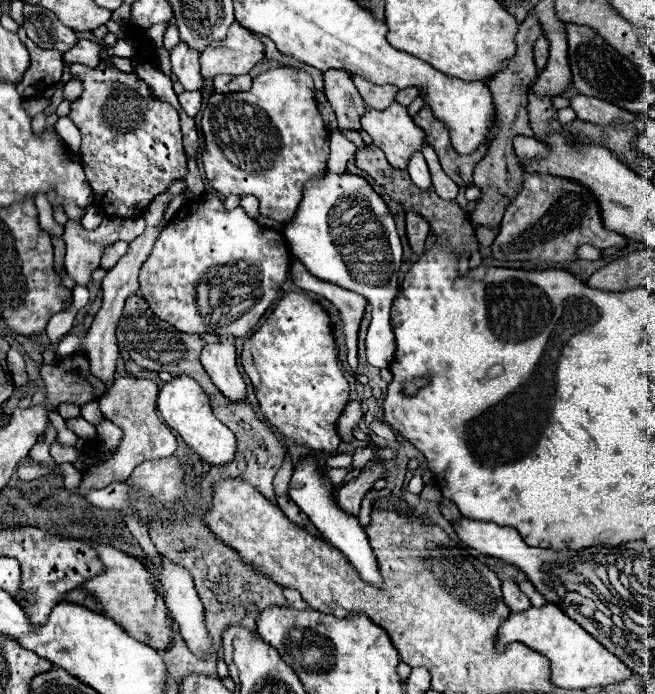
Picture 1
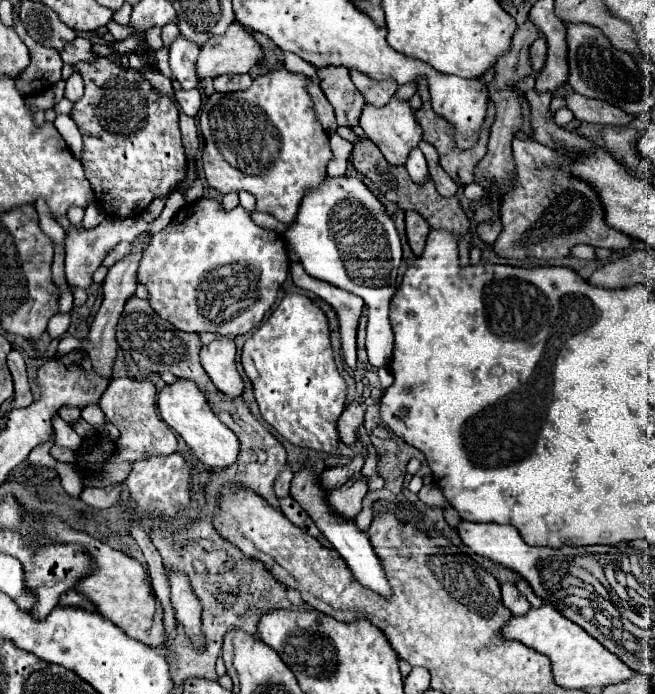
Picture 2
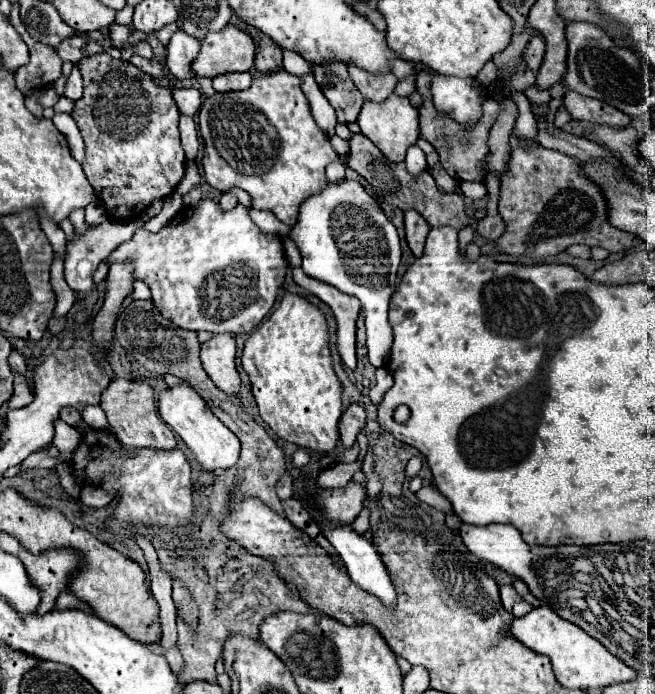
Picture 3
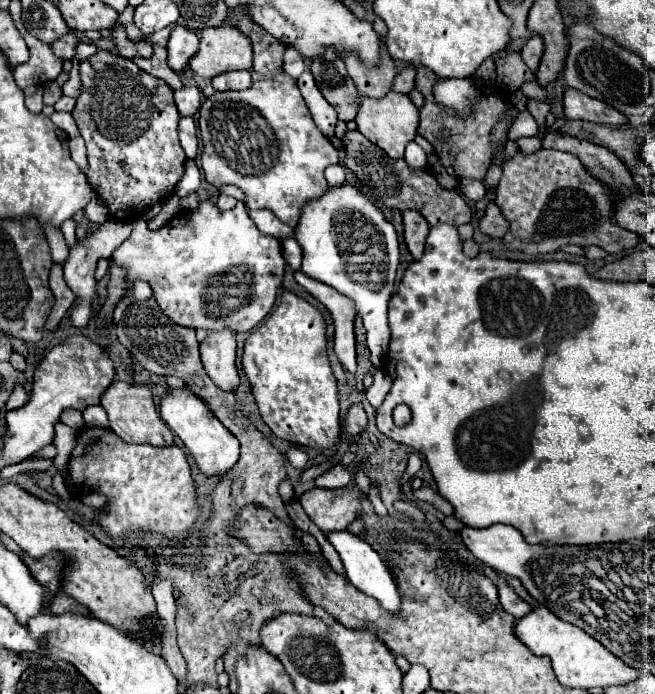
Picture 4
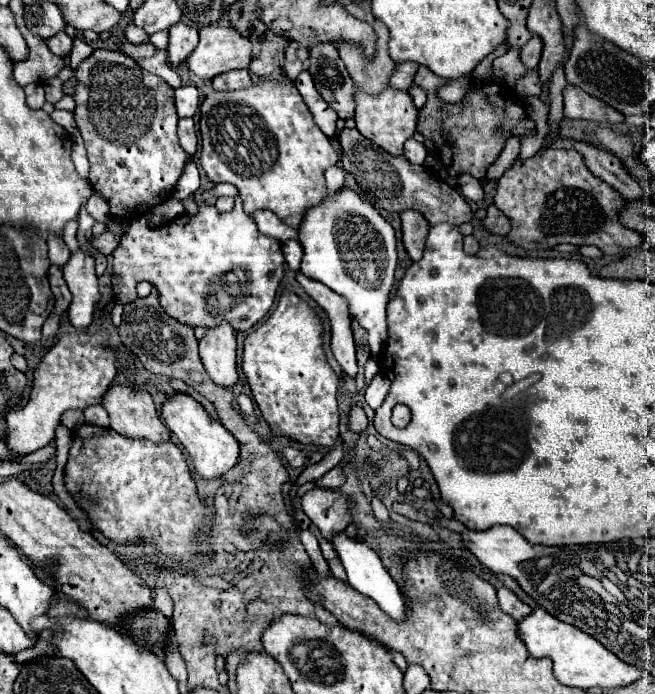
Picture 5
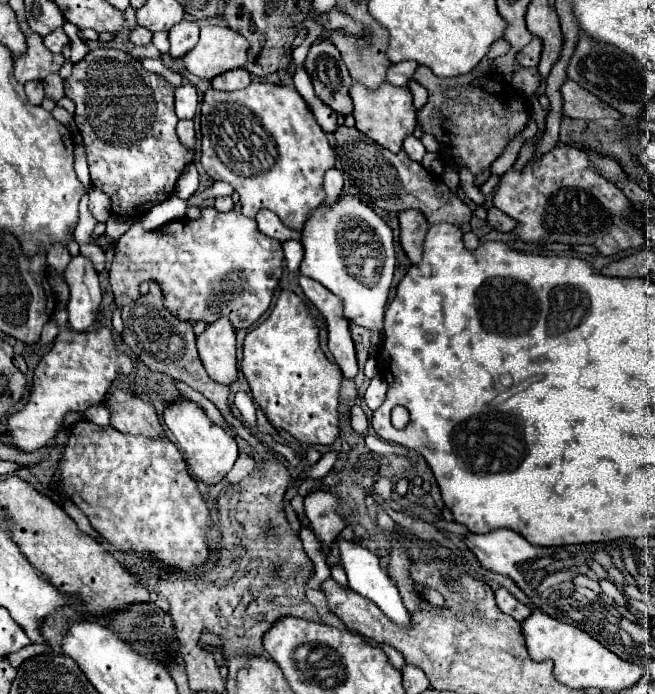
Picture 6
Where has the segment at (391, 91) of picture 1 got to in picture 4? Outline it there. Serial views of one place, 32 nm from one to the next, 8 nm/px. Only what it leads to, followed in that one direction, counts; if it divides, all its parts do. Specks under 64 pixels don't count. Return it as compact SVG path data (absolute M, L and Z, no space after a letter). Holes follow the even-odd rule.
M386 46L382 48L382 62L376 68L364 68L364 64L360 64L354 54L344 56L344 64L362 96L382 98L390 92L396 70L394 70L394 62L388 58Z

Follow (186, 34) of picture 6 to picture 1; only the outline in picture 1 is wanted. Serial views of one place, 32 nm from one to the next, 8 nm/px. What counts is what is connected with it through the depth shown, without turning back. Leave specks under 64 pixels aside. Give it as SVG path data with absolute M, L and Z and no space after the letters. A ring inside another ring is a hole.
M182 42L172 50L170 54L172 60L172 72L180 80L180 84L186 90L202 90L204 88L204 78L200 76L200 62L198 62L198 52L192 52L188 46Z

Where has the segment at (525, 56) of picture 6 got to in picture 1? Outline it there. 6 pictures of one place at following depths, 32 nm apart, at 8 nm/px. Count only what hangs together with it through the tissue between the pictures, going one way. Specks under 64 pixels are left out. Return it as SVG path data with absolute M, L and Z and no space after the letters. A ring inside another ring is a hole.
M540 36L536 40L536 44L534 44L534 60L536 60L536 68L538 70L544 70L546 68L546 62L548 62L548 56L550 56L548 48L550 48L548 38L546 36Z

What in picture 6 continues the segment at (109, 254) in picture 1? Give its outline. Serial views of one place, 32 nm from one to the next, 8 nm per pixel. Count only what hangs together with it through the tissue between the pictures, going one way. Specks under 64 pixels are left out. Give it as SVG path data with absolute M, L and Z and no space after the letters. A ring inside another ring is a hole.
M208 206L200 210L200 218L196 220L180 218L156 230L144 230L140 220L136 220L114 248L110 286L114 292L114 302L118 306L126 306L128 302L134 302L140 296L138 286L144 280L152 280L160 286L164 294L164 306L178 320L192 324L194 322L212 324L218 320L218 316L226 316L236 330L240 328L246 330L270 308L274 290L282 276L282 262L284 262L282 244L262 234L254 218L246 218L244 214L234 210L222 214L216 208Z

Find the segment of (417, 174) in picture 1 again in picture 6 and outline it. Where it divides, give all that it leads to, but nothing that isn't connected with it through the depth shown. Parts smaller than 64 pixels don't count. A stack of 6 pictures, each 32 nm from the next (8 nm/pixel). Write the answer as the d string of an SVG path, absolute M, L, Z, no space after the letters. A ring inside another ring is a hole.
M408 136L408 138L404 140L404 152L406 152L406 154L408 154L408 158L410 158L410 160L414 160L414 162L420 162L420 160L424 158L424 154L426 154L426 150L424 150L422 142L420 142L420 140L416 140L414 136Z

